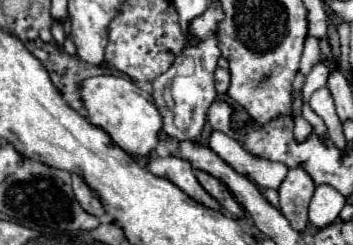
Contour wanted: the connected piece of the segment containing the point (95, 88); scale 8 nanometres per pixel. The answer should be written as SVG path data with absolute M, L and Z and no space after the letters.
M93 76L79 84L79 94L87 110L89 122L103 128L111 140L129 154L147 156L157 146L157 134L161 130L161 114L149 92L143 92L127 76Z

